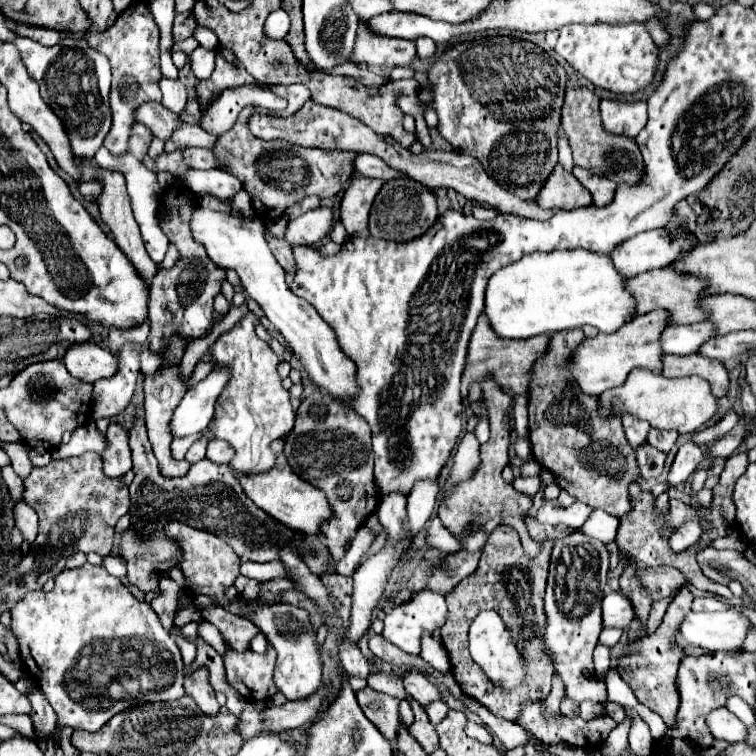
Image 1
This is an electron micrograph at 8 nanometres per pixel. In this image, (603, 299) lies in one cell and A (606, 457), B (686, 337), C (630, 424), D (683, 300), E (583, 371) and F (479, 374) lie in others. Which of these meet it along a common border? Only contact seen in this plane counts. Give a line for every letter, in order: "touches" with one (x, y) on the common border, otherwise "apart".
A: touches (565, 330)
B: apart
C: apart
D: touches (631, 296)
E: touches (619, 327)
F: touches (510, 338)

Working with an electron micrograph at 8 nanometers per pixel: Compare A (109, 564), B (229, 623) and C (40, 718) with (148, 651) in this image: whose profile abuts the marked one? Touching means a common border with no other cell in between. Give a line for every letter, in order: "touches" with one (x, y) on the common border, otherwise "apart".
A: touches (110, 573)
B: apart
C: touches (48, 702)

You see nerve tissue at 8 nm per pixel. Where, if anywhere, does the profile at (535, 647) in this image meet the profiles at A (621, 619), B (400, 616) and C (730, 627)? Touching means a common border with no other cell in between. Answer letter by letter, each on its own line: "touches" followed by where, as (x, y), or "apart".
A: apart
B: touches (447, 611)
C: apart

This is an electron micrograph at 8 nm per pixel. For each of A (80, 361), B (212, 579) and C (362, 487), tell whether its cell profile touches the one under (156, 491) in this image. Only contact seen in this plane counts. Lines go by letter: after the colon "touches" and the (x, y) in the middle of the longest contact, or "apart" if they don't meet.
A: apart
B: touches (206, 531)
C: touches (325, 544)

